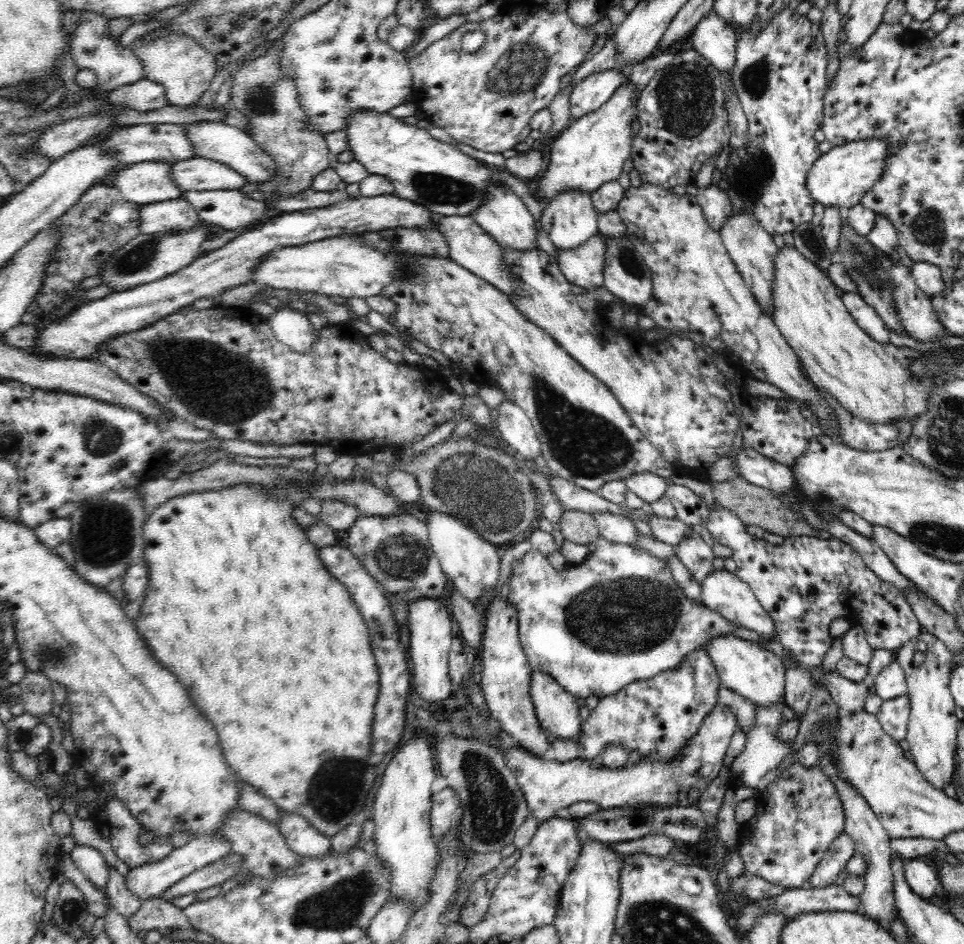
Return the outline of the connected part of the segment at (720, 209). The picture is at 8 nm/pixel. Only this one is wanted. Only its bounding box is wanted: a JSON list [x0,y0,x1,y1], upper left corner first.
[697,179,733,230]

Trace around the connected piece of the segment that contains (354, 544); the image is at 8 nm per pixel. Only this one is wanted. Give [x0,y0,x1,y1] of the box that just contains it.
[348,514,450,602]

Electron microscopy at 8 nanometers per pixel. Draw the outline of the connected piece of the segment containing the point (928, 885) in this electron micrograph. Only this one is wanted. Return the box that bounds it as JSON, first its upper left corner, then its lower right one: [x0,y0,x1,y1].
[904,858,940,900]

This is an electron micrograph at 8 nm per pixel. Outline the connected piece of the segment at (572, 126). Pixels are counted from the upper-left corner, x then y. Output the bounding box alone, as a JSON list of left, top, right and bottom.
[538,81,639,206]

